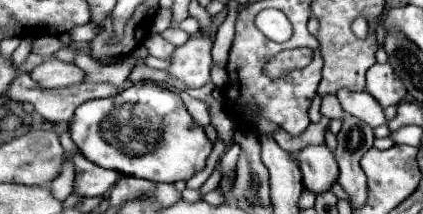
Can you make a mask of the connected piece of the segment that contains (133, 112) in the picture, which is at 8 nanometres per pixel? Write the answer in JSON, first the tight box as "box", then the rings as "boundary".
{"box":[68,83,212,183],"boundary":[[[134,83],[114,97],[82,103],[68,129],[72,141],[88,161],[156,183],[188,181],[206,165],[212,151],[204,127],[190,117],[178,93],[156,83]]]}

